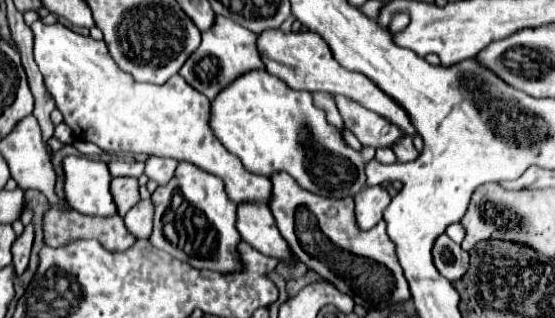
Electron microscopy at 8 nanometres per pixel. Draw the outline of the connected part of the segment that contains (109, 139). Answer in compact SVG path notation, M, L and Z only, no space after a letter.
M35 21L35 61L45 79L45 89L55 99L75 139L91 141L103 151L145 153L189 161L199 169L217 175L225 183L227 197L235 203L265 203L273 199L271 181L251 175L237 155L231 155L211 129L211 101L195 91L181 75L163 85L139 83L123 71L107 51L105 41L79 35L61 23L45 25Z

